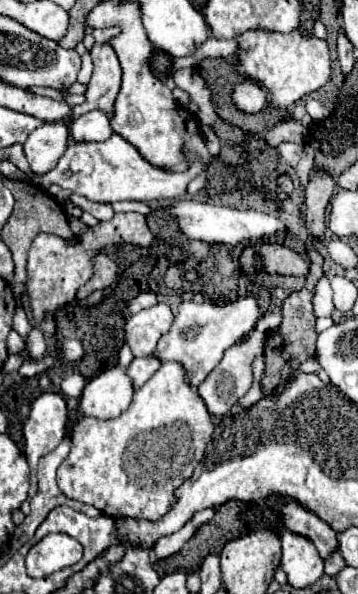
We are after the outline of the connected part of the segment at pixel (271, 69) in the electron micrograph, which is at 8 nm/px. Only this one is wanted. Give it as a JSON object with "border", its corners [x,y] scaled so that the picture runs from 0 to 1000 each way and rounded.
{"border":[[[832,51],[804,57],[782,54],[682,54],[659,64],[670,88],[659,91],[659,118],[726,138],[754,158],[754,175],[771,182],[810,182],[844,162],[888,152],[922,131],[922,81],[911,67],[883,61],[844,61]]]}

